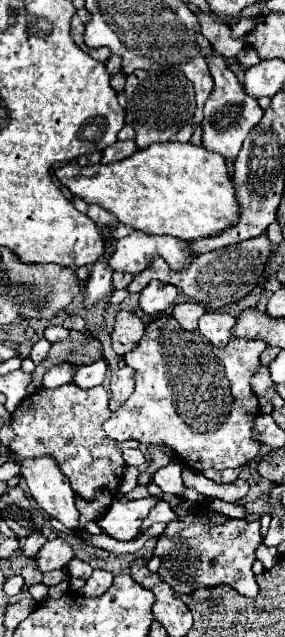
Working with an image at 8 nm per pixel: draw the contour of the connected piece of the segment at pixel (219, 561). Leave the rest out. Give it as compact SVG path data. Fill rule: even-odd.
M223 516L223 524L193 522L185 524L173 520L167 524L165 532L157 538L153 554L161 558L159 578L171 586L177 596L187 596L199 588L213 588L219 584L233 586L243 596L257 596L259 586L251 566L255 562L255 550L261 544L261 532L257 520L229 518Z

